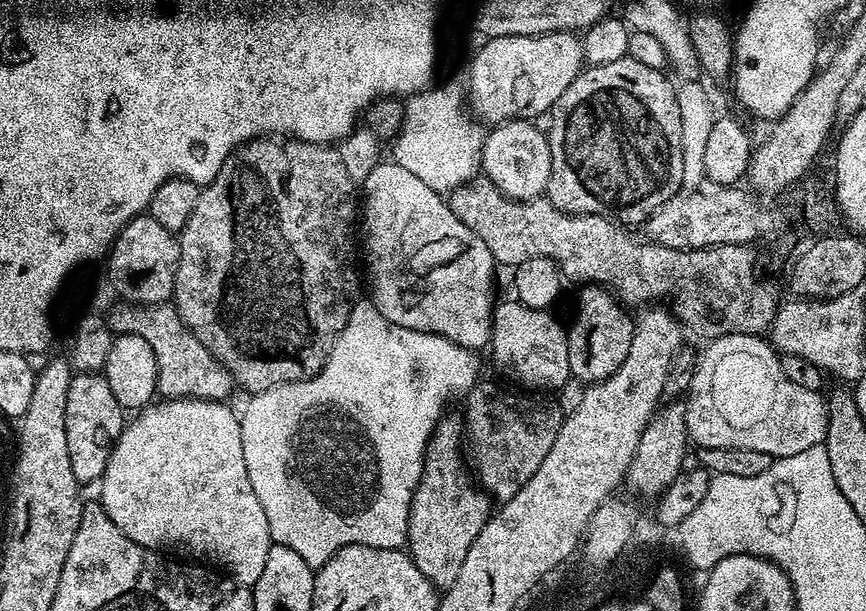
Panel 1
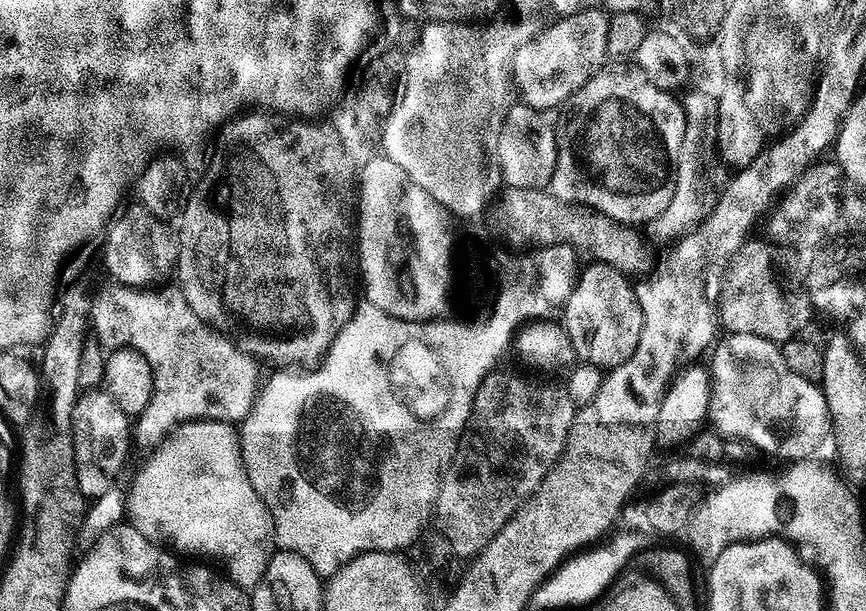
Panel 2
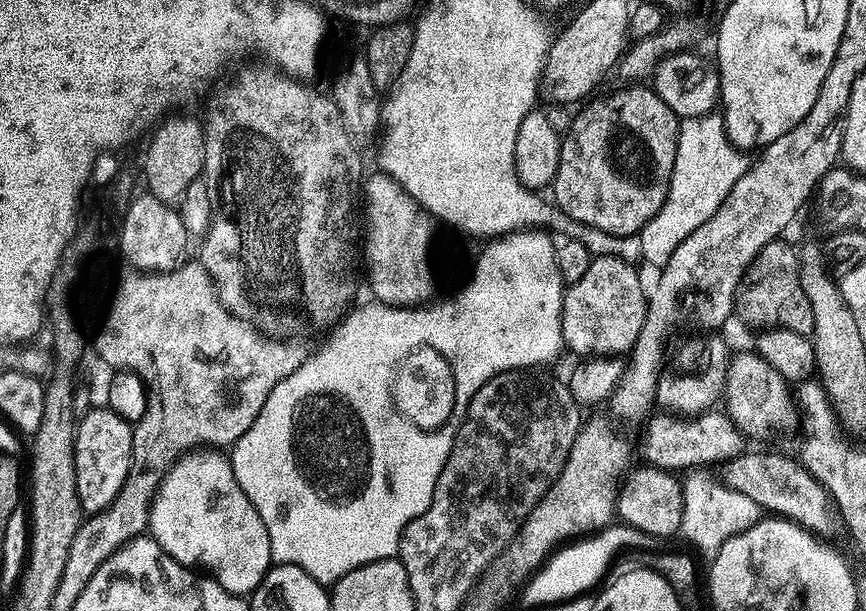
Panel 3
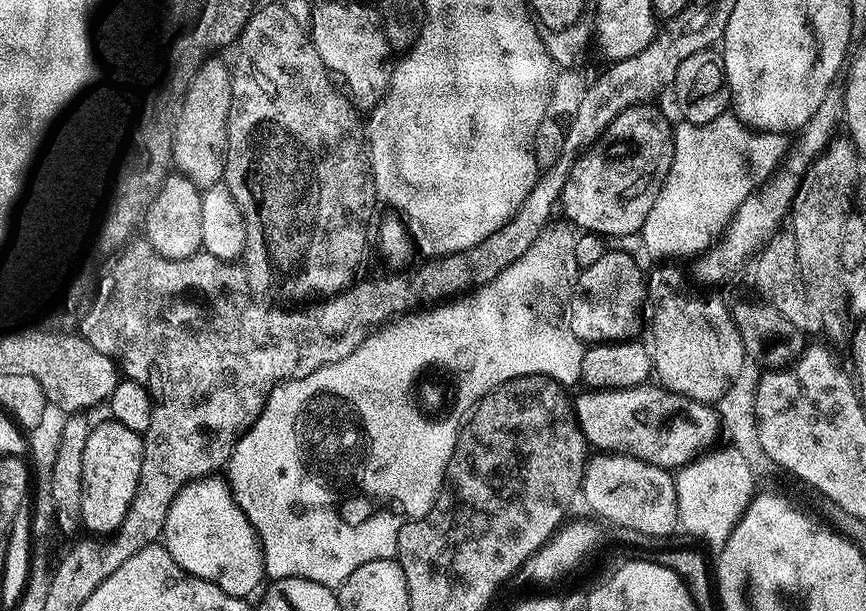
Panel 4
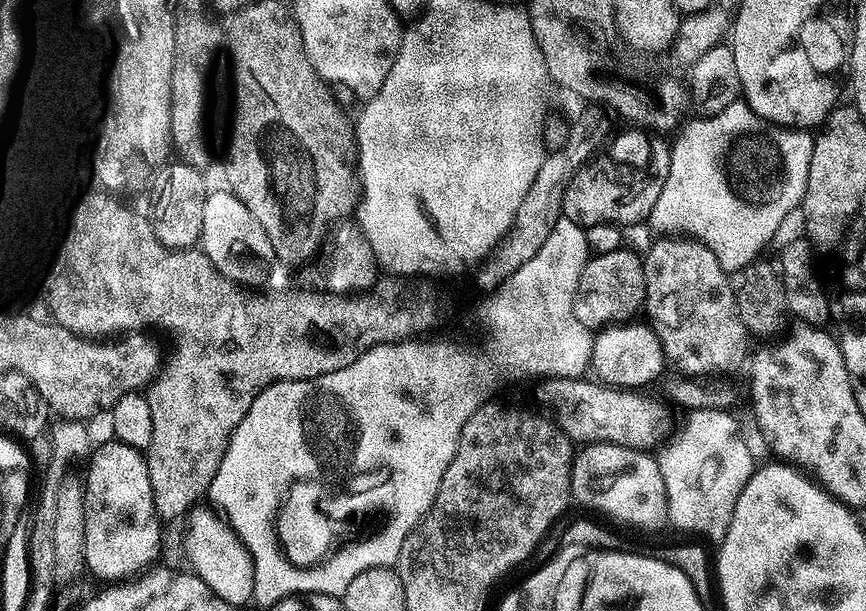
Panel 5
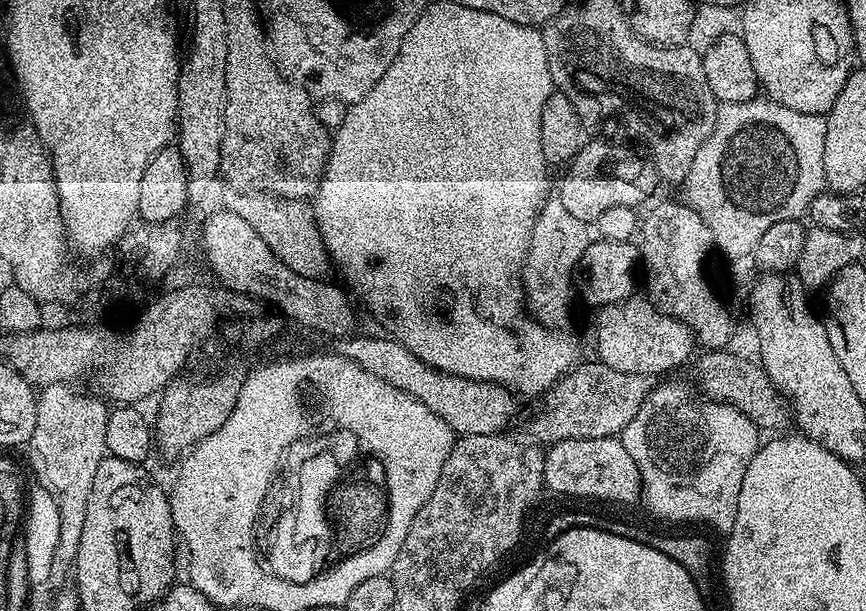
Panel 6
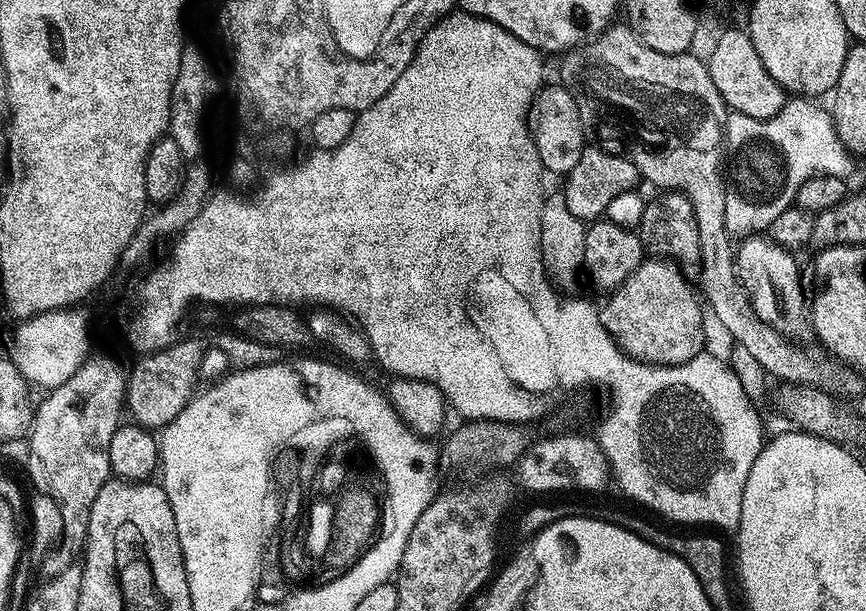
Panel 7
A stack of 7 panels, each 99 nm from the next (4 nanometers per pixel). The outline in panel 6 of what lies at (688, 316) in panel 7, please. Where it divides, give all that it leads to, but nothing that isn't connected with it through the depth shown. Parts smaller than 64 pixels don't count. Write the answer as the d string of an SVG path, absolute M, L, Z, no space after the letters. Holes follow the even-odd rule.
M633 294L620 304L611 304L599 309L595 316L596 352L600 355L597 356L599 363L614 370L660 378L663 372L672 372L675 368L682 367L688 359L693 359L692 330L673 316L667 316L643 295Z

